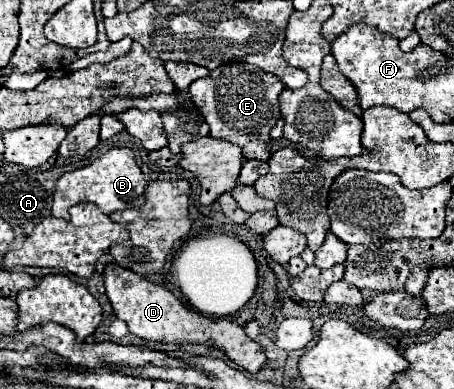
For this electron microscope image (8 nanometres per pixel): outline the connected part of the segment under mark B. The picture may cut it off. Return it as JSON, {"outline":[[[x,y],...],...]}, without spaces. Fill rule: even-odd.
{"outline":[[[110,148],[104,156],[96,158],[92,164],[66,172],[58,178],[54,190],[52,216],[68,220],[68,208],[78,202],[94,202],[104,214],[140,206],[146,200],[146,178],[134,160],[134,152],[130,148]]]}

